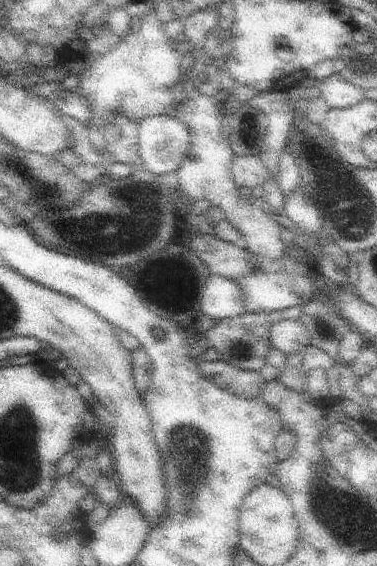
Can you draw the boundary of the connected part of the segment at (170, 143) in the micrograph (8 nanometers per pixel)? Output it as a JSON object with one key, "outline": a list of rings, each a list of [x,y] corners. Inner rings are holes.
{"outline":[[[156,115],[140,122],[140,157],[145,169],[156,175],[177,171],[188,155],[190,141],[190,128],[176,117]]]}

